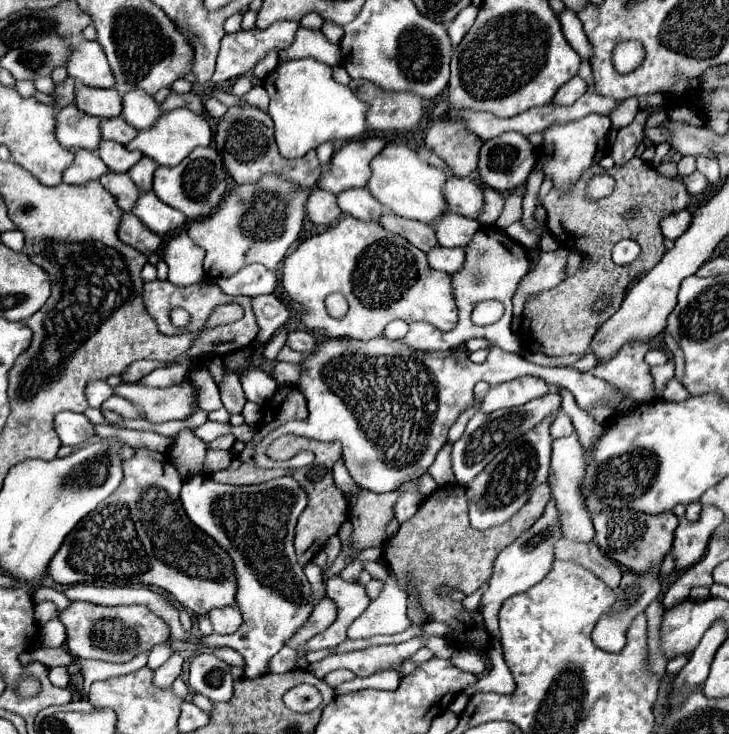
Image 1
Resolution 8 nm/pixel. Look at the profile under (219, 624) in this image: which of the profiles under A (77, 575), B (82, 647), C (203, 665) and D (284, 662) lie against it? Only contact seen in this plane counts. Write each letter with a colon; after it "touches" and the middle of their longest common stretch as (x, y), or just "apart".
A: touches (221, 607)
B: apart
C: apart
D: apart

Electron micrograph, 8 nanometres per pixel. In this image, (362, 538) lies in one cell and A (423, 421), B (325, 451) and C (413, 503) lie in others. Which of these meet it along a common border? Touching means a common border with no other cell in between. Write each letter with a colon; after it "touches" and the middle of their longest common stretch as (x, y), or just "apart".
A: touches (389, 491)
B: touches (347, 506)
C: touches (397, 499)

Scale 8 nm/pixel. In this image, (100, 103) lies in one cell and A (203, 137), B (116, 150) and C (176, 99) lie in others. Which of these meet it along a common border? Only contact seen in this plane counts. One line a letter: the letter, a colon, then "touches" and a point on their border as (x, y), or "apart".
A: apart
B: apart
C: apart

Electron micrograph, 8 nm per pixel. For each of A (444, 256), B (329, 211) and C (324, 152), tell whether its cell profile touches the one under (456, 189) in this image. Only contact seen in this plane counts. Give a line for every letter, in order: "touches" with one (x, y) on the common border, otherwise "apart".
A: apart
B: apart
C: apart

